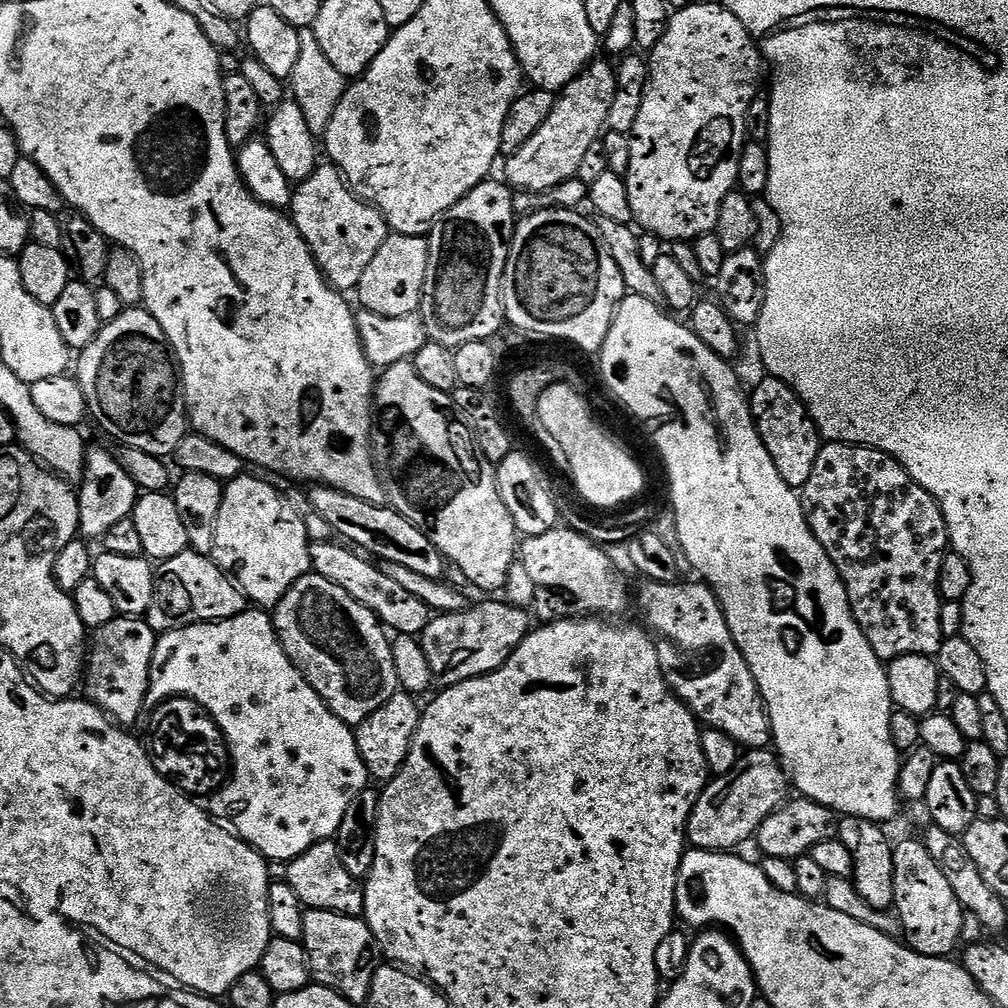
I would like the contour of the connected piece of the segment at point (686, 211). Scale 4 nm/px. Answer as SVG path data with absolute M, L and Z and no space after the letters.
M689 2L685 8L677 8L673 11L662 42L658 42L658 46L651 49L648 85L642 98L642 110L638 114L638 122L634 122L634 130L630 133L630 170L626 179L632 219L641 229L644 227L646 231L653 232L658 239L668 240L667 242L695 242L699 236L715 233L718 210L722 210L722 202L726 198L726 194L733 192L738 184L738 162L745 143L749 139L746 116L758 96L756 87L760 84L760 64L762 65L762 53L757 41L752 33L746 30L746 26L742 26L742 22L738 18L734 18L731 10L724 7L723 3L696 4L696 2Z

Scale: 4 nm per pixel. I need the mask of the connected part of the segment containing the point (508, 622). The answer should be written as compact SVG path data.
M488 598L485 604L473 603L463 612L436 614L429 619L422 637L422 647L437 685L452 688L498 670L528 637L530 623L527 614L512 604L503 604L496 599L500 598Z

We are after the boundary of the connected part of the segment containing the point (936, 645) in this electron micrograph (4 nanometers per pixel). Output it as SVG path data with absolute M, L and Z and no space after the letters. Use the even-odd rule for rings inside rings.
M828 442L821 447L810 482L802 489L802 503L806 522L814 538L822 542L822 550L826 550L830 562L834 562L846 586L854 618L877 658L891 662L910 654L936 657L945 642L940 621L938 570L942 570L942 558L950 550L946 518L936 499L884 452Z

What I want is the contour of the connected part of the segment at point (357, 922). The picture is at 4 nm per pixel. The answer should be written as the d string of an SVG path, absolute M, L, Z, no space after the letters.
M313 908L304 913L304 939L302 941L308 965L312 968L315 983L333 988L353 1006L367 1001L372 979L378 967L377 949L374 947L372 931L359 916L343 916Z

